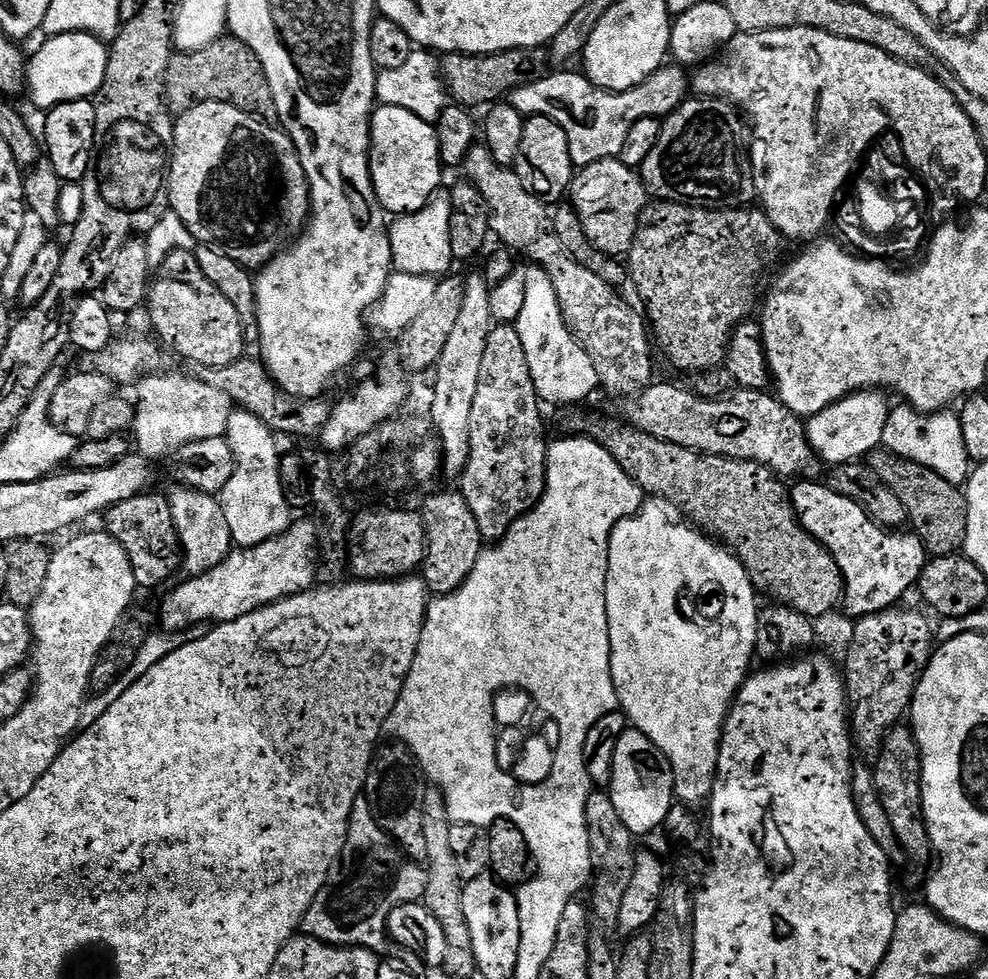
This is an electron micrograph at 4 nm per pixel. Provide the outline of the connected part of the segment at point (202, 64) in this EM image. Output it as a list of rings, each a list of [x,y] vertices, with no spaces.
[[[231,34],[210,42],[210,46],[202,50],[177,51],[164,75],[164,99],[169,109],[176,114],[202,102],[226,102],[251,116],[259,116],[265,122],[277,119],[274,94],[270,90],[266,70],[262,70],[262,62],[258,62],[258,54],[254,54],[250,46]]]

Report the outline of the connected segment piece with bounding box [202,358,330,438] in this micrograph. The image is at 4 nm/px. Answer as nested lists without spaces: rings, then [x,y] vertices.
[[[241,358],[230,366],[203,369],[202,379],[214,390],[222,390],[226,398],[230,398],[237,409],[254,414],[273,433],[284,436],[312,436],[317,437],[326,426],[330,404],[327,399],[298,400],[295,396],[287,396],[272,380],[272,375],[259,359]]]

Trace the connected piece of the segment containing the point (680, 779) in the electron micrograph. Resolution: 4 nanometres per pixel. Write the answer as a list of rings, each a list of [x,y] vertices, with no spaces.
[[[655,498],[645,499],[644,505],[632,516],[627,516],[624,520],[618,522],[618,526],[614,526],[614,530],[608,539],[608,573],[606,574],[606,618],[608,619],[608,629],[610,630],[610,670],[614,678],[614,686],[616,687],[616,698],[618,701],[619,711],[623,712],[628,717],[629,721],[634,725],[635,731],[646,734],[646,738],[650,738],[650,742],[654,742],[654,746],[663,754],[670,762],[672,767],[672,782],[674,785],[674,796],[677,801],[680,800],[685,804],[685,809],[696,810],[700,803],[711,801],[712,787],[716,785],[716,767],[718,766],[718,758],[720,757],[720,735],[724,733],[724,722],[728,719],[728,709],[731,708],[733,700],[736,698],[736,693],[740,690],[740,685],[744,683],[746,677],[749,675],[750,669],[753,667],[754,653],[756,651],[756,613],[758,611],[758,593],[752,586],[752,579],[748,576],[748,571],[744,569],[739,559],[733,556],[723,544],[717,542],[715,539],[709,538],[705,533],[701,532],[699,528],[693,526],[691,523],[683,522],[682,514],[670,502],[665,500],[657,500]]]

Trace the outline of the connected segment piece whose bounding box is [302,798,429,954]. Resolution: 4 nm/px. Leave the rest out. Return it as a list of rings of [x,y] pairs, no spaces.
[[[356,800],[348,819],[348,833],[340,858],[328,872],[327,882],[322,890],[318,890],[304,915],[303,935],[337,948],[366,948],[369,952],[383,953],[383,948],[390,944],[387,933],[389,914],[399,904],[424,899],[429,873],[420,867],[381,830],[367,800]]]

